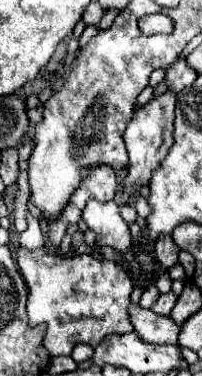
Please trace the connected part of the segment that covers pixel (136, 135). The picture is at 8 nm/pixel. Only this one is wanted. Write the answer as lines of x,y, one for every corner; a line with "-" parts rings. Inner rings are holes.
168,88
160,94
156,94
148,104
136,108
126,132
124,142
130,156
128,174
124,178
124,190
126,192
138,192
140,186
146,186
150,182
152,172
162,164
164,156
168,154
168,148
172,146
172,122
174,122
174,106
176,106
176,92
168,92

